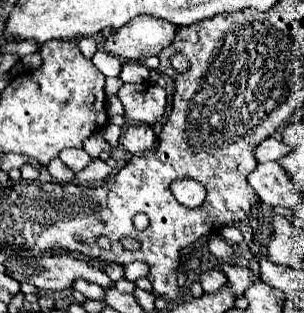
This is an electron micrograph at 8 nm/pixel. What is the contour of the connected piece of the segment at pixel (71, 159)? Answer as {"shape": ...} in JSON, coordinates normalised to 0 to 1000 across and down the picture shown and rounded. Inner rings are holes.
{"shape":[[[211,476],[191,502],[197,502],[197,508],[211,514],[211,527],[217,527],[224,540],[237,540],[243,553],[270,546],[270,540],[303,514],[296,495],[289,495],[276,476]]]}

